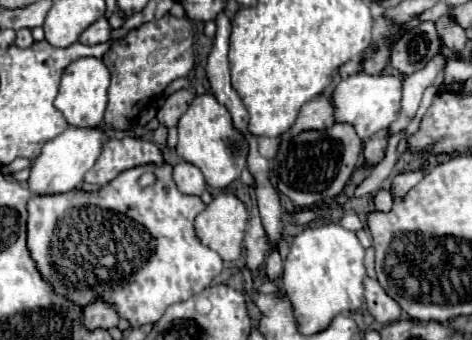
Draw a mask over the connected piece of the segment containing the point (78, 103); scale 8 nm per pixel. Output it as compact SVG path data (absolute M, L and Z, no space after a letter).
M79 58L71 62L63 72L59 94L55 98L55 108L63 114L69 126L101 128L107 106L107 88L109 88L109 70L105 68L105 64L99 58Z

